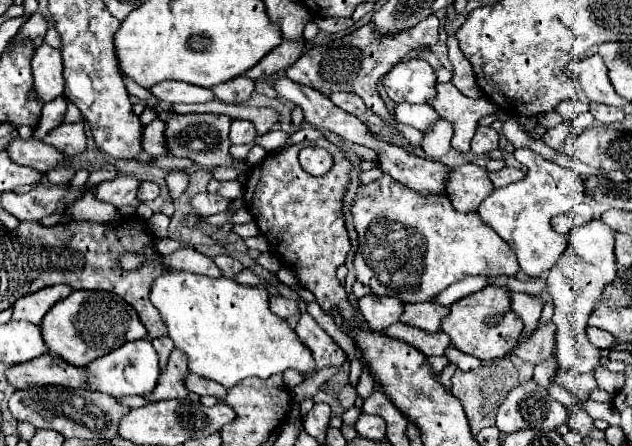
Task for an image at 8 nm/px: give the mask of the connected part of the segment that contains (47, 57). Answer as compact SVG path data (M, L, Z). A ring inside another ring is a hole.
M40 45L32 57L32 75L38 97L46 103L64 93L62 53L50 45Z

